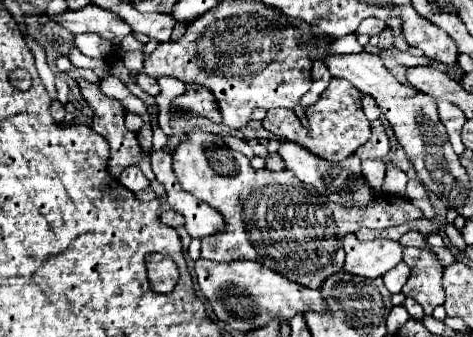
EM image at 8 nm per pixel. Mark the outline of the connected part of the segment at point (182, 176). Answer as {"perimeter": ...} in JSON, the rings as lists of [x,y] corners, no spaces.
{"perimeter":[[[201,130],[189,132],[187,140],[179,144],[173,156],[173,172],[185,192],[207,202],[211,208],[215,208],[223,216],[223,222],[225,222],[223,230],[217,230],[213,236],[201,240],[201,258],[215,260],[215,262],[255,260],[307,288],[323,286],[323,282],[331,274],[343,268],[343,238],[347,234],[357,232],[361,226],[383,230],[383,228],[403,224],[409,220],[417,220],[423,216],[421,210],[415,208],[407,198],[389,196],[389,194],[381,194],[379,202],[367,208],[357,208],[357,206],[345,208],[345,206],[335,206],[331,202],[323,206],[323,198],[313,192],[313,186],[299,182],[299,178],[295,178],[295,174],[291,174],[289,170],[283,170],[283,172],[253,170],[249,166],[247,156],[227,148],[219,136],[207,134]]]}

